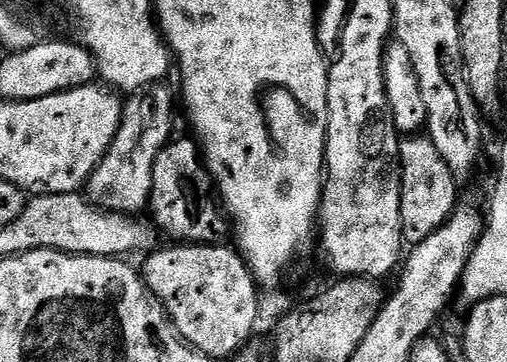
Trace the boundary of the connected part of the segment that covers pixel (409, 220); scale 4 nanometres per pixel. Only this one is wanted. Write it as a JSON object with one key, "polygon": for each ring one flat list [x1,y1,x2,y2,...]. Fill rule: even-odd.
{"polygon":[[410,134,399,143,397,167,400,169,400,222,402,239,407,245,419,244,432,234,450,216,456,207,459,181,455,180,448,162,440,158,440,150,430,141,429,135]]}

